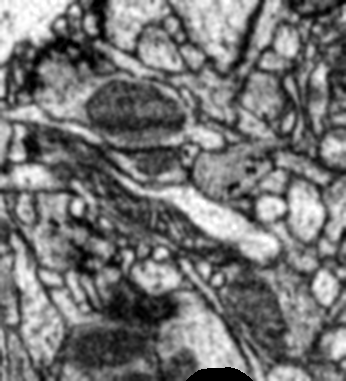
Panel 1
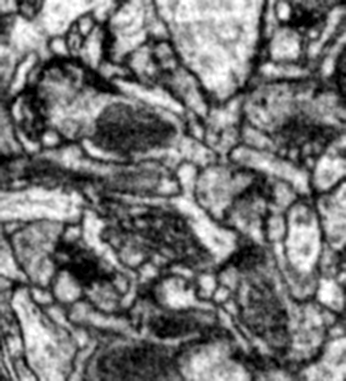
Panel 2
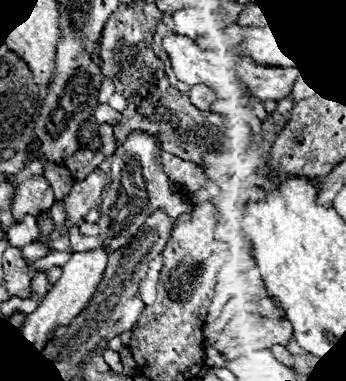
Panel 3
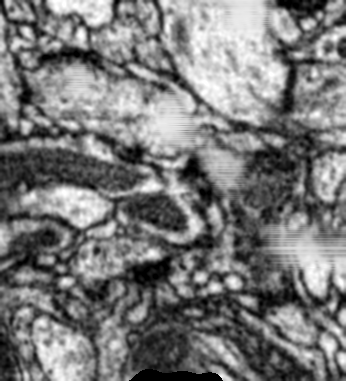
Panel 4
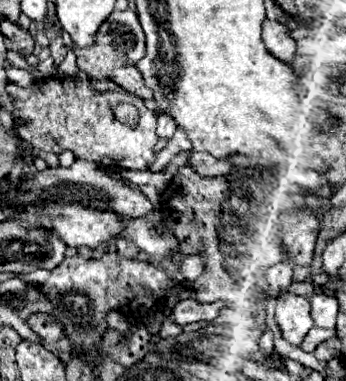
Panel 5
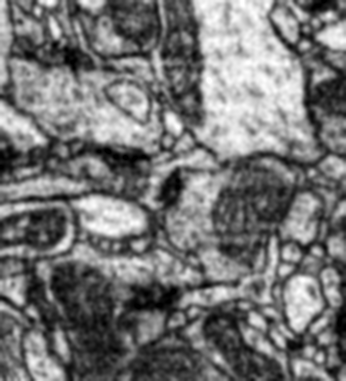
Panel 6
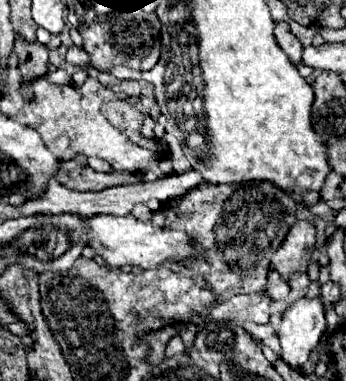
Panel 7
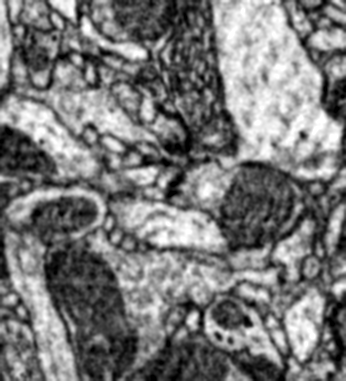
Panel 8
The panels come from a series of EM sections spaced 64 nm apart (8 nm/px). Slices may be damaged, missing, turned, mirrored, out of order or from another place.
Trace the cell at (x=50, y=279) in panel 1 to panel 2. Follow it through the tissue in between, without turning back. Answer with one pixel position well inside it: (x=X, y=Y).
(x=43, y=298)

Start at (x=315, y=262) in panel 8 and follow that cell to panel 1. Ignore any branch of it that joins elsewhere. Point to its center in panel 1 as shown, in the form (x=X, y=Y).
(x=270, y=206)

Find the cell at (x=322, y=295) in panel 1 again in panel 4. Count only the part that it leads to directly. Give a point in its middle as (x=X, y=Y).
(x=345, y=277)

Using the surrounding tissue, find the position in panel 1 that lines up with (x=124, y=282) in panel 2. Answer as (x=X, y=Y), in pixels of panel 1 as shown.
(x=118, y=265)

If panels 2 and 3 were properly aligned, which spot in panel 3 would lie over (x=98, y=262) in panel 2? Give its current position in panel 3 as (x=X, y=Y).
(x=61, y=216)

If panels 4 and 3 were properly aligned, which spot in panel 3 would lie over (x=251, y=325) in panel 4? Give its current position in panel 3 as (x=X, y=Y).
(x=96, y=59)

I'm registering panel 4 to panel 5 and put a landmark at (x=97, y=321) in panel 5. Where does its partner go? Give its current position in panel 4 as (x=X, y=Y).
(x=114, y=295)

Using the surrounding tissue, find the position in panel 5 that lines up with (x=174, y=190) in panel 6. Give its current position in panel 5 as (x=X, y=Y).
(x=166, y=199)

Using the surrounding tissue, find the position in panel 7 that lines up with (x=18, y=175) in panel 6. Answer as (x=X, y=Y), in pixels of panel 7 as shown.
(x=18, y=193)

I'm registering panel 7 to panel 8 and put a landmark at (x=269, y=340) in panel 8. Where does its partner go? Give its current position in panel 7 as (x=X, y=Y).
(x=263, y=359)

